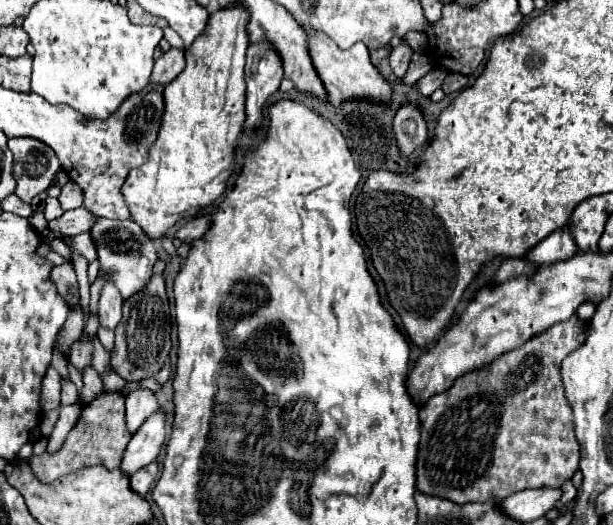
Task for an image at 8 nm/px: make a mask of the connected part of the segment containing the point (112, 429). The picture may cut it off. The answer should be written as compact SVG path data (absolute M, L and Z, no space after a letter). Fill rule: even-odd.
M101 393L89 407L83 409L77 425L71 429L65 441L65 447L59 453L55 455L43 453L41 457L31 457L29 463L35 477L41 483L52 483L61 478L61 475L67 475L67 473L79 471L81 467L91 467L91 465L103 465L113 470L120 466L123 451L129 439L131 435L129 431L125 431L125 397L121 393ZM115 453L117 453L117 459L115 459Z

